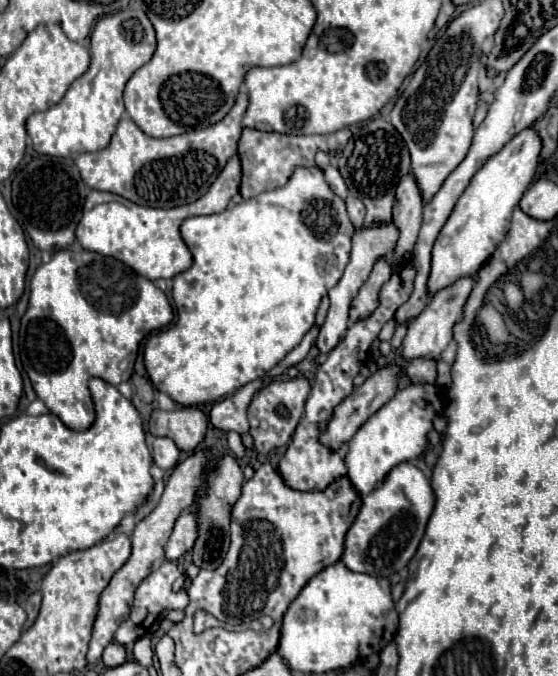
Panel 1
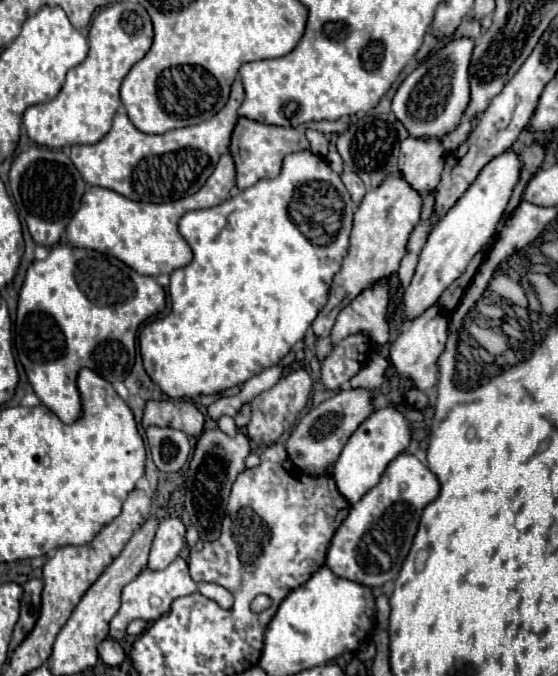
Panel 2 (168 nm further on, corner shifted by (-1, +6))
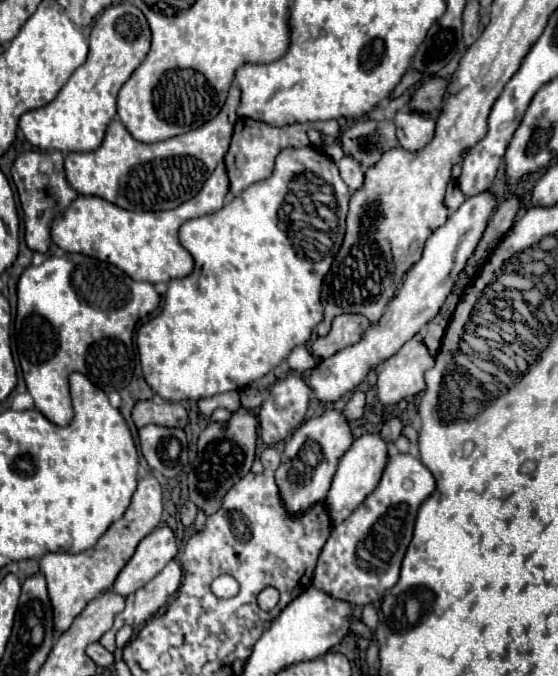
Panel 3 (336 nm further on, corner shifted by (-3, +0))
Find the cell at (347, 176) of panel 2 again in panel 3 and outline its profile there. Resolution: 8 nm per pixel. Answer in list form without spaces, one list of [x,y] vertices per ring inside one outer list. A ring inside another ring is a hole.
[[[344,156],[340,162],[338,162],[338,168],[340,168],[340,176],[342,180],[348,184],[348,188],[352,192],[360,190],[360,184],[364,184],[364,170],[360,164],[356,164],[356,160]]]

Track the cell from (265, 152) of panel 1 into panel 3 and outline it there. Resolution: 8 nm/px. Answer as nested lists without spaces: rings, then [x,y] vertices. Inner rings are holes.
[[[238,118],[230,150],[226,154],[226,168],[230,176],[230,192],[234,196],[240,196],[250,184],[266,180],[272,170],[274,170],[274,160],[284,148],[306,148],[308,146],[308,130],[314,128],[324,136],[338,138],[340,136],[340,124],[336,120],[328,122],[306,122],[306,124],[292,124],[292,126],[282,126],[274,128],[264,122],[252,120],[252,118]]]

